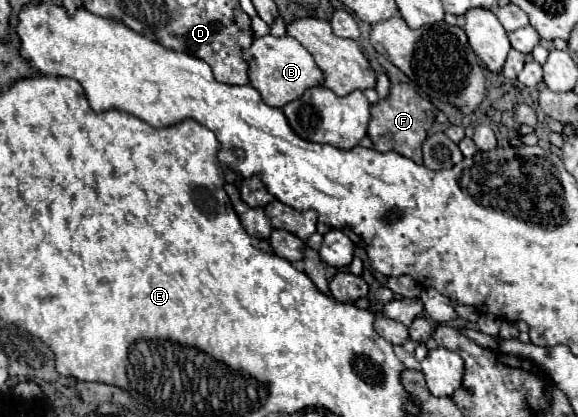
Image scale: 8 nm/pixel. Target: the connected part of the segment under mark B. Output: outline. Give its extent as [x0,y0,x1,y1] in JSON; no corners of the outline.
[244,35,324,109]

